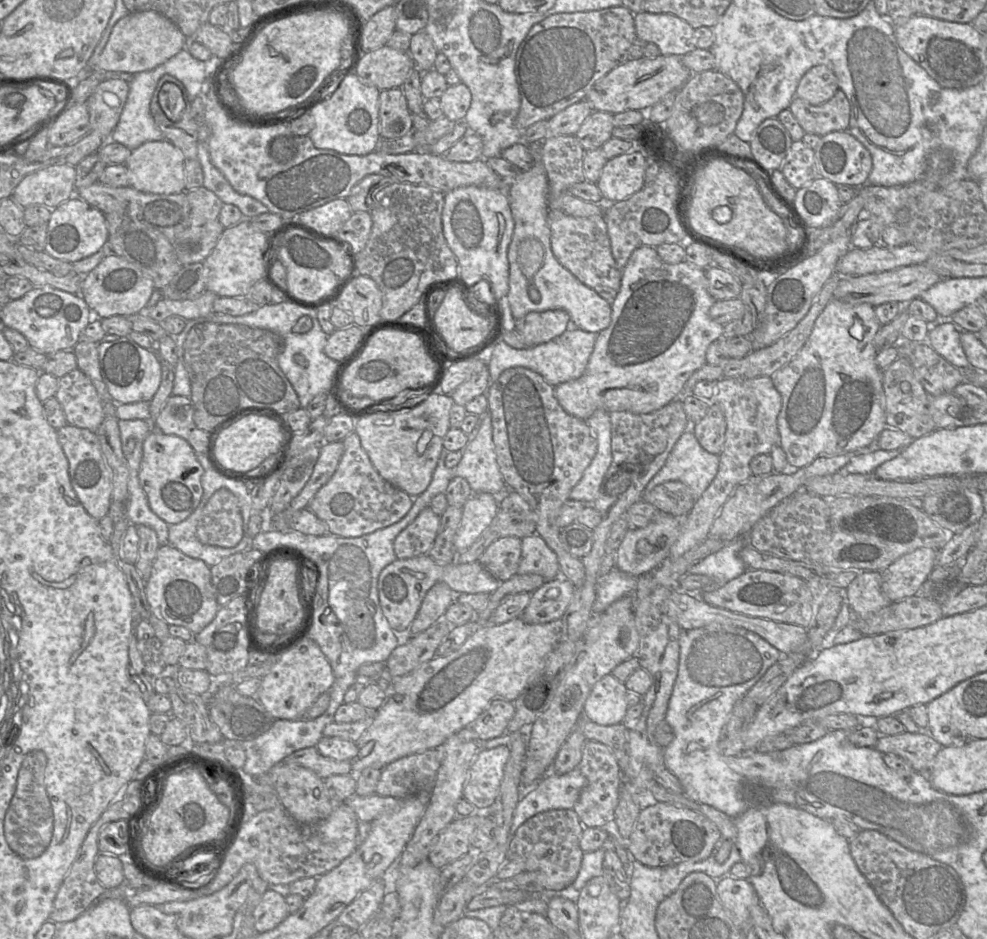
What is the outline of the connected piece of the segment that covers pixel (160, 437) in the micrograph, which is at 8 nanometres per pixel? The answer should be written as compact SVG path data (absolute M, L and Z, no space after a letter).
M153 426L143 442L139 481L150 508L157 516L168 525L178 524L188 518L203 496L201 482L203 472L196 452L185 439L164 434Z

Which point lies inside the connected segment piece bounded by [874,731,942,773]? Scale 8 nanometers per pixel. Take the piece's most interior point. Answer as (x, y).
(919, 750)

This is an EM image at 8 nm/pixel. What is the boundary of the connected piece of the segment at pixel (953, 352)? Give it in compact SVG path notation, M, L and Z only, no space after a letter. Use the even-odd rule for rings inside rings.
M945 323L929 331L927 343L949 363L960 370L969 368L969 361L960 342L960 329Z

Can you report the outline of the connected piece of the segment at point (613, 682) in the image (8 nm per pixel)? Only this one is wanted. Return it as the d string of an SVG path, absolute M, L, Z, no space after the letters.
M608 674L593 686L582 716L602 726L623 723L628 708L626 694L625 683Z

